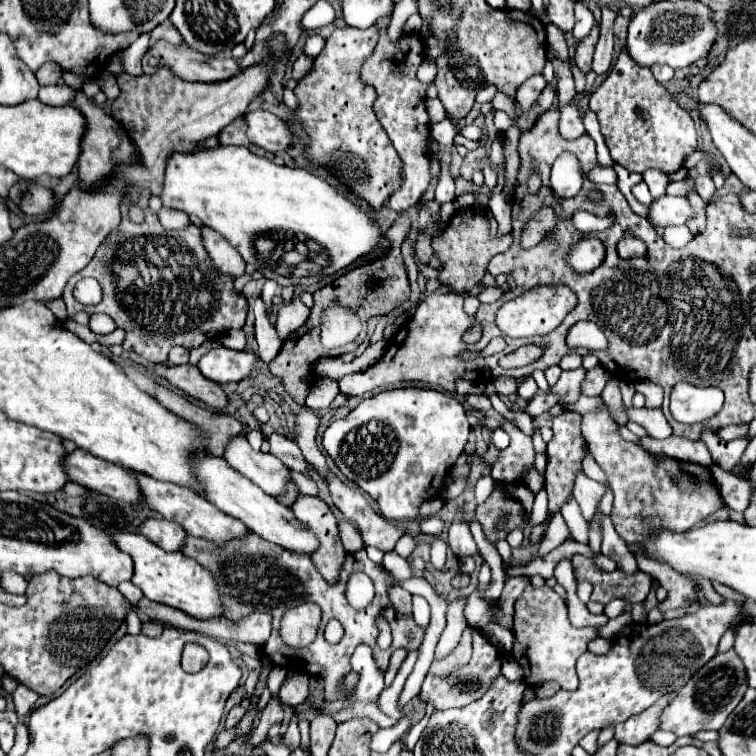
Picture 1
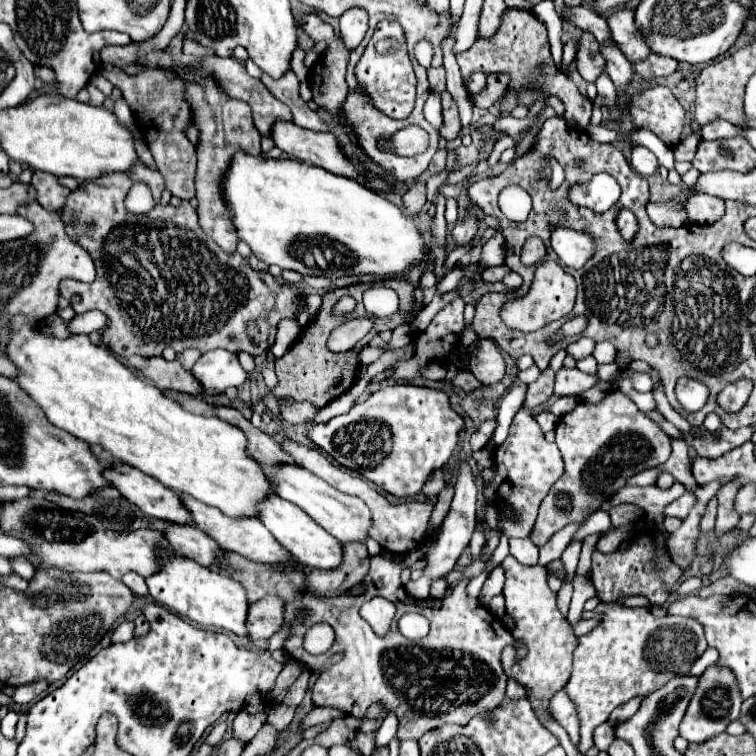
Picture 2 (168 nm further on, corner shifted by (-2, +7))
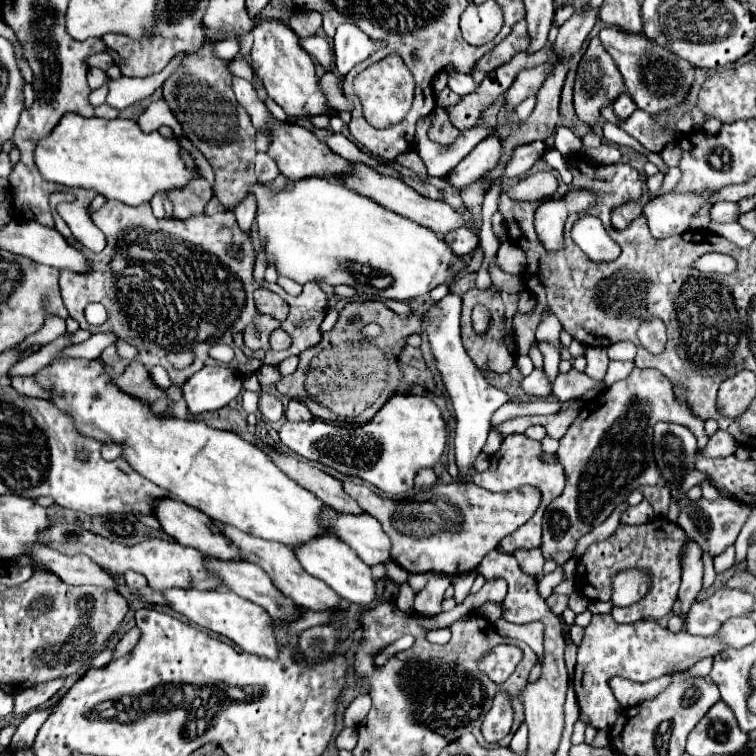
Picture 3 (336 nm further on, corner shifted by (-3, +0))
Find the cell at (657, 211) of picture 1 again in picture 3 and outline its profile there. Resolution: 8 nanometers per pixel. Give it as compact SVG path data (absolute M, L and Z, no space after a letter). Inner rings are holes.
M718 203L712 207L710 217L712 221L718 221L718 223L734 223L740 217L738 203Z

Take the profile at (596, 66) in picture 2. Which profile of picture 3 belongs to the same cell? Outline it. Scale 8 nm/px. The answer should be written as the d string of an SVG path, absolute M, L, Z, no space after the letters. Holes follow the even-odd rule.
M594 37L578 65L578 75L576 75L576 85L574 85L574 109L576 109L578 119L586 123L588 127L594 127L598 123L602 107L610 107L622 93L626 93L622 75L618 67L614 65L612 57L608 55L608 51L604 49L604 45L600 43L600 39Z

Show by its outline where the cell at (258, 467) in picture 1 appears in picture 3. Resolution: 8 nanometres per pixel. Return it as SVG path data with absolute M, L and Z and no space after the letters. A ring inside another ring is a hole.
M326 507L322 521L332 529L334 537L348 543L370 567L394 561L390 555L390 539L372 515L348 515Z

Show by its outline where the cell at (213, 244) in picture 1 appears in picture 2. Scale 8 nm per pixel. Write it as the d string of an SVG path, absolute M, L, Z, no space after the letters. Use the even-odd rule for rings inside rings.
M187 84L187 100L191 100L193 108L193 124L199 128L201 138L197 146L197 176L195 176L195 188L197 188L197 212L199 212L199 224L203 232L227 254L233 254L237 250L237 236L231 228L231 218L227 216L227 210L223 208L223 202L219 200L219 176L223 176L223 168L227 168L227 160L243 148L251 154L261 154L261 132L255 128L251 118L251 108L241 100L227 100L223 92L215 88L215 84Z

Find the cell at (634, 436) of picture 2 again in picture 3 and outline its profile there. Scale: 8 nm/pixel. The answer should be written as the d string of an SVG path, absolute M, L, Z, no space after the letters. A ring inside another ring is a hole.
M634 367L626 379L616 381L612 387L608 387L606 393L604 393L604 397L606 397L606 401L602 403L600 409L582 409L582 413L580 413L578 419L572 423L572 427L568 429L568 433L560 439L558 459L560 459L560 463L562 463L562 467L564 467L564 473L566 473L566 487L564 487L564 491L562 491L562 495L558 495L558 497L548 505L548 509L546 509L546 513L544 513L544 533L542 533L542 547L540 547L544 559L554 559L558 565L566 563L566 561L572 557L574 543L576 543L582 535L590 533L594 527L598 527L600 523L604 523L606 517L608 517L620 503L624 503L626 497L628 497L634 489L640 489L642 485L656 485L656 483L658 483L660 473L656 471L656 463L654 463L654 457L652 457L652 427L654 427L654 423L658 423L658 421L670 421L670 423L686 425L686 427L696 435L696 439L698 439L698 449L700 449L700 451L704 451L704 447L706 447L706 443L708 443L708 435L706 435L706 431L704 431L704 421L690 411L690 407L688 407L688 403L686 403L684 399L676 397L676 393L674 393L674 383L672 383L666 375L662 375L658 369L638 369L638 367Z

